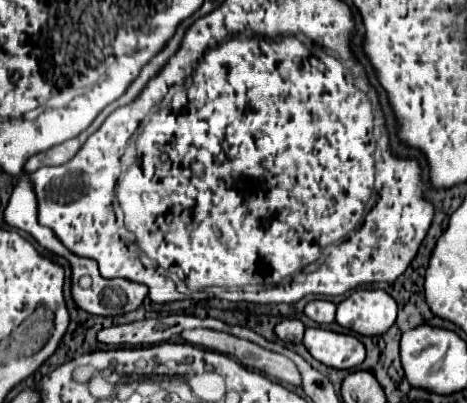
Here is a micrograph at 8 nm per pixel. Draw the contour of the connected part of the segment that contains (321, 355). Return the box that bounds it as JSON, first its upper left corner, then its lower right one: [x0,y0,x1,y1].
[303,328,365,370]

